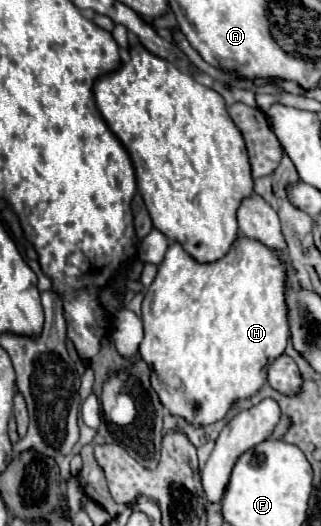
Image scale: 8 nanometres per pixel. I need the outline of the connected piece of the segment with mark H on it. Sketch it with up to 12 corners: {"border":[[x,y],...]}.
{"border":[[237,234],[171,242],[141,358],[193,424],[251,398],[289,340],[287,266]]}

